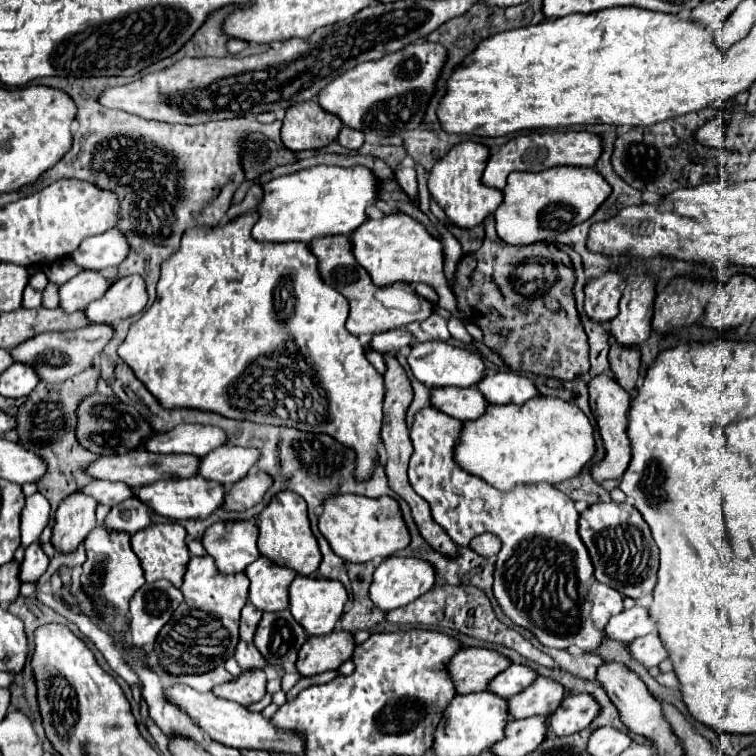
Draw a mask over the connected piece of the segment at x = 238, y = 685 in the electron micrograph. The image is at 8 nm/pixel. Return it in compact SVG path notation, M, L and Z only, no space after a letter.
M245 671L235 681L217 685L211 689L217 697L235 701L239 705L257 703L265 695L265 673L263 671Z

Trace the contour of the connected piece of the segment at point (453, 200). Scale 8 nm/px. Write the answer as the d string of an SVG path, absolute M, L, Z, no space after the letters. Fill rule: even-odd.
M461 141L445 157L441 157L429 173L429 193L441 205L445 215L463 229L471 229L479 225L503 201L503 193L495 187L487 187L481 179L487 167L489 155L491 155L491 149L487 145L475 143L475 141Z

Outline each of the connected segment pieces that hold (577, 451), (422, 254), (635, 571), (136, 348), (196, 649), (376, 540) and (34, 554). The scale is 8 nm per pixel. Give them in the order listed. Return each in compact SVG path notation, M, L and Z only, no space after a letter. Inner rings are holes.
M455 387L433 389L431 405L459 421L467 421L463 437L455 447L455 461L469 469L469 473L479 475L489 485L503 491L531 483L549 483L555 487L579 477L583 467L595 457L595 435L589 419L579 407L559 397L535 397L523 407L489 405L477 387Z
M393 213L383 219L369 219L363 223L357 233L351 235L353 241L353 253L357 261L371 273L371 279L379 285L391 285L395 281L405 283L429 283L439 293L439 307L451 311L455 317L461 317L455 305L455 295L445 283L443 273L443 253L441 243L437 237L433 237L423 223L417 219L405 215L405 213Z
M597 503L579 515L579 535L589 549L595 577L619 593L641 599L653 593L659 571L659 547L649 525L631 503Z
M247 213L247 215L227 221L225 225L193 227L183 233L179 251L161 265L161 279L157 285L155 303L143 313L143 317L137 323L131 325L127 339L119 347L119 357L135 371L135 375L145 383L145 387L167 409L197 407L197 409L215 411L229 419L245 419L245 421L267 423L267 425L295 427L299 431L309 431L309 433L327 433L327 435L335 437L337 441L341 441L343 445L349 445L359 455L355 475L357 475L357 479L367 479L373 471L373 461L379 455L377 443L379 443L381 417L383 417L381 405L383 405L383 397L385 397L383 375L365 359L361 341L345 329L345 321L349 315L349 303L333 287L323 285L319 267L317 267L319 261L311 253L309 245L301 243L301 241L271 243L271 241L253 239L251 227L257 223L257 217L259 217L259 213Z
M209 555L193 557L181 585L185 601L175 609L173 619L163 625L155 641L159 665L169 675L199 675L223 665L239 643L239 617L247 603L249 581L245 573L221 575Z
M339 495L329 497L323 503L323 513L319 515L319 529L329 541L331 549L345 561L369 563L373 559L387 559L397 551L405 549L411 541L409 527L405 525L399 503L393 497L363 497L363 495Z
M35 541L31 543L27 549L25 549L25 559L21 563L21 573L19 573L19 579L25 583L25 581L37 581L45 569L49 565L49 557L43 553L41 549L41 543Z

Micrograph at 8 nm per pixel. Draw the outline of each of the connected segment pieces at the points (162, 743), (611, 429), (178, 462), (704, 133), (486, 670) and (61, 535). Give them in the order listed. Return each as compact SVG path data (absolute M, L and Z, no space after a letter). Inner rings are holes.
M147 719L146 723L147 727L149 727L149 731L151 731L151 735L153 735L153 739L157 741L157 745L159 745L159 749L161 749L161 753L163 755L169 755L169 737L167 735L163 735L161 733L161 729L159 729L159 725L155 725L155 721L153 719Z
M601 373L589 379L587 383L589 389L589 405L591 405L591 413L597 421L599 433L603 437L607 455L605 459L593 467L593 479L597 481L605 481L605 479L621 479L621 475L625 473L629 459L631 459L631 447L629 447L629 437L627 437L627 409L629 409L629 393L617 383L617 379L611 373Z
M135 449L135 453L127 453L123 457L99 457L91 467L87 467L87 473L91 473L95 479L107 479L107 481L123 481L131 487L143 487L151 485L161 479L183 479L193 477L199 471L201 457L195 455L183 455L183 453L151 453L145 449Z
M717 115L713 121L705 123L701 129L697 129L695 137L699 143L709 145L709 147L719 147L723 145L723 135L725 135L725 123L721 121L721 115Z
M469 647L461 649L451 659L451 677L455 681L457 693L475 693L485 691L489 683L503 673L511 661L495 649Z
M75 491L69 497L65 497L55 513L51 543L59 551L65 553L73 551L87 537L87 533L97 525L95 509L97 509L97 501L81 491Z

